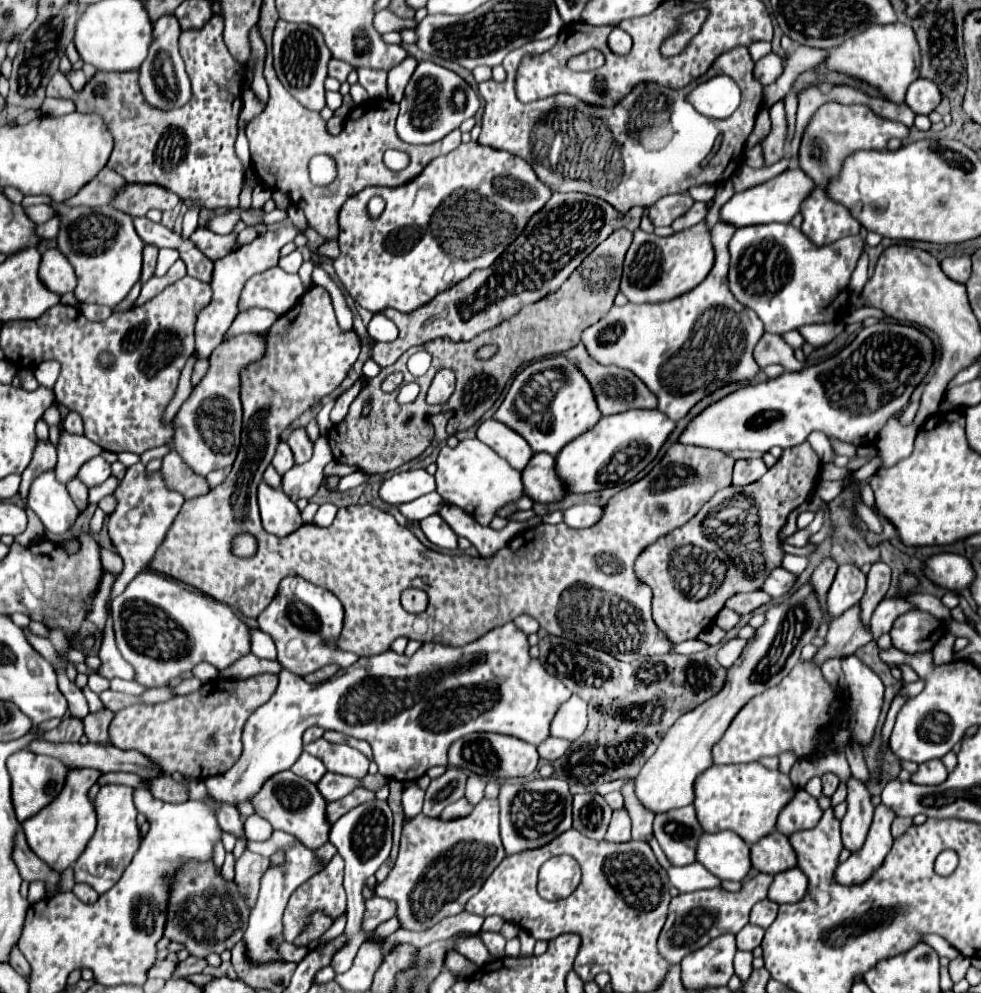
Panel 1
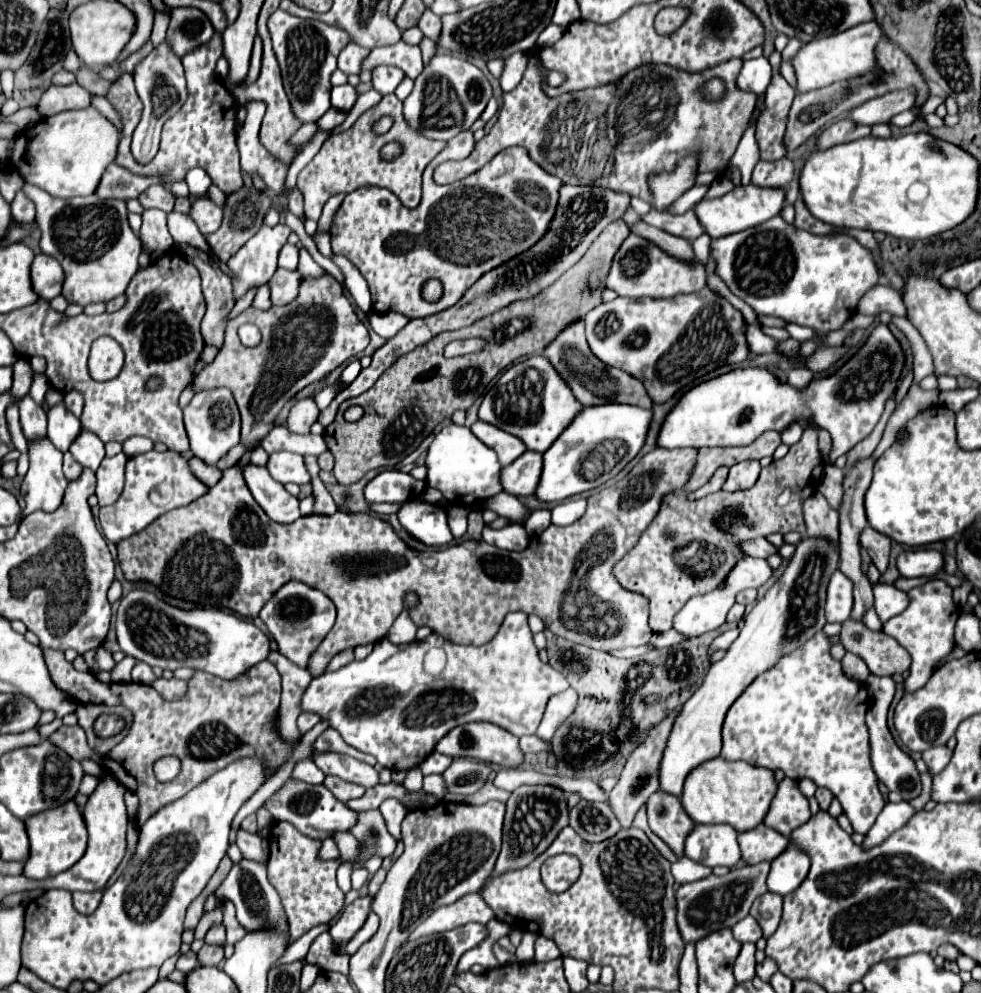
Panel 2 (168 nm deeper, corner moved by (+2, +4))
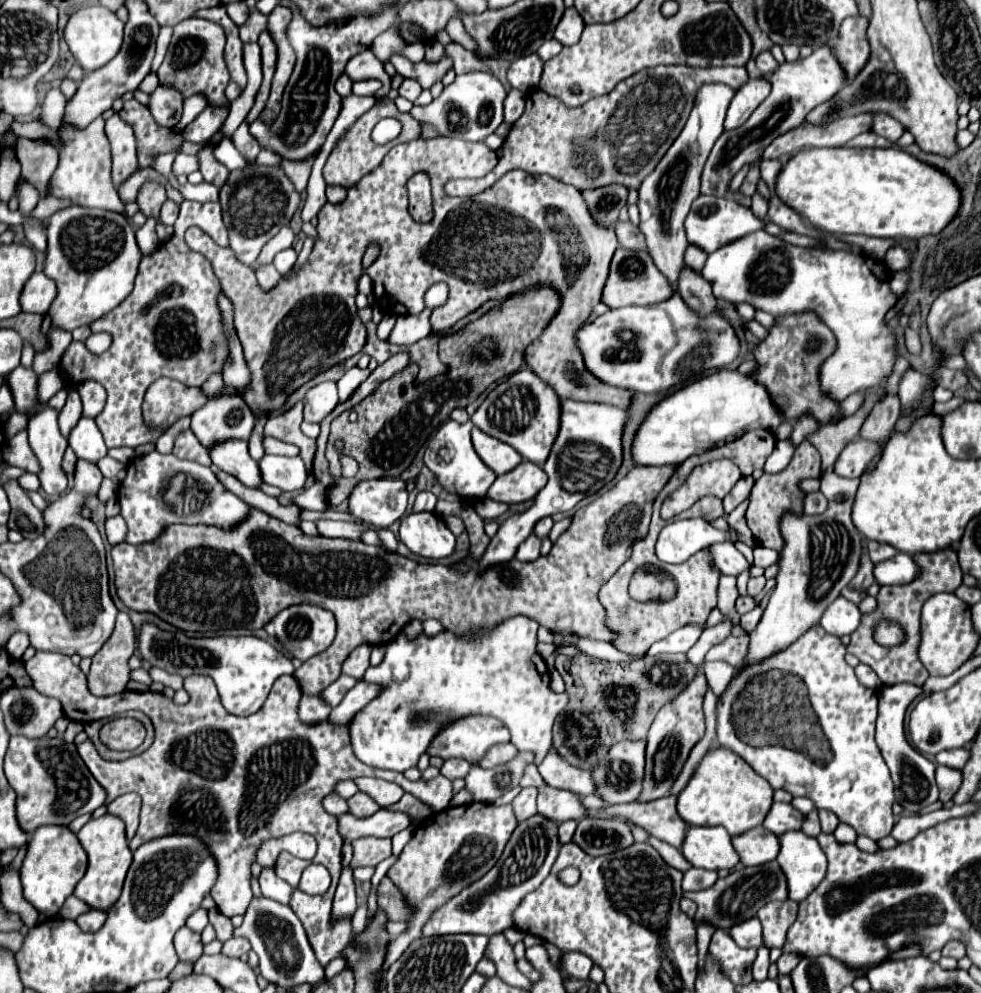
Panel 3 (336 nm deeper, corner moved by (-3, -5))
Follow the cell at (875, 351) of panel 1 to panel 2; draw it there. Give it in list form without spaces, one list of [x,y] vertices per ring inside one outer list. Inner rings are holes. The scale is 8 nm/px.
[[[878,324],[874,332],[870,334],[868,342],[856,352],[854,358],[850,358],[836,374],[822,378],[822,380],[812,380],[806,392],[794,390],[790,384],[780,384],[772,372],[766,368],[736,368],[732,372],[726,372],[722,376],[716,376],[712,380],[700,382],[694,388],[690,388],[678,402],[676,406],[668,412],[668,416],[662,422],[660,434],[656,438],[656,446],[660,448],[702,448],[702,446],[746,446],[754,442],[762,432],[766,430],[784,430],[788,424],[796,422],[798,418],[814,418],[814,422],[828,430],[832,436],[832,450],[828,454],[830,464],[836,462],[842,454],[850,452],[858,442],[862,442],[878,424],[884,402],[888,396],[894,392],[894,388],[900,382],[904,370],[904,352],[900,348],[900,342],[892,336],[888,326]]]

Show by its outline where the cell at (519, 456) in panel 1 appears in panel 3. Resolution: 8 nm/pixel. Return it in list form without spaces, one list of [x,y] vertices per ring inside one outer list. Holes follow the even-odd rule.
[[[473,427],[471,437],[473,437],[473,447],[477,449],[477,455],[483,459],[485,465],[489,465],[495,471],[495,475],[505,475],[523,461],[523,457],[511,445],[495,437],[489,437],[477,427]]]

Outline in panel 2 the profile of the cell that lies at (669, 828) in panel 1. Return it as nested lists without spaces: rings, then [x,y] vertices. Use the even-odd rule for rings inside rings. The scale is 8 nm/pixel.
[[[662,790],[654,792],[646,802],[648,824],[656,836],[660,836],[676,856],[684,854],[684,840],[690,834],[694,822],[684,812],[680,800]]]

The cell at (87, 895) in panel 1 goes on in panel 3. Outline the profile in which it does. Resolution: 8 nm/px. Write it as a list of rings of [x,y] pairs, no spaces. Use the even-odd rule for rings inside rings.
[[[91,909],[83,915],[79,915],[75,921],[77,925],[83,929],[83,931],[97,931],[107,919],[107,911],[97,911],[97,909]]]

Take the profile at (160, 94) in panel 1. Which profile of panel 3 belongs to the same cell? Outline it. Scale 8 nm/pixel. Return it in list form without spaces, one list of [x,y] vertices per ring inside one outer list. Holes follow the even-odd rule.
[[[157,85],[157,89],[149,95],[149,111],[153,119],[163,127],[173,127],[179,123],[183,113],[185,97],[175,87]]]

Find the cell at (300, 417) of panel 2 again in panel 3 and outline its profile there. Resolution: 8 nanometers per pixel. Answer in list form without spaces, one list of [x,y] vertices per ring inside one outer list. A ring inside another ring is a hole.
[[[321,383],[313,387],[305,397],[305,409],[303,409],[303,421],[307,423],[321,423],[329,411],[333,411],[339,403],[337,397],[337,385],[335,383]]]

